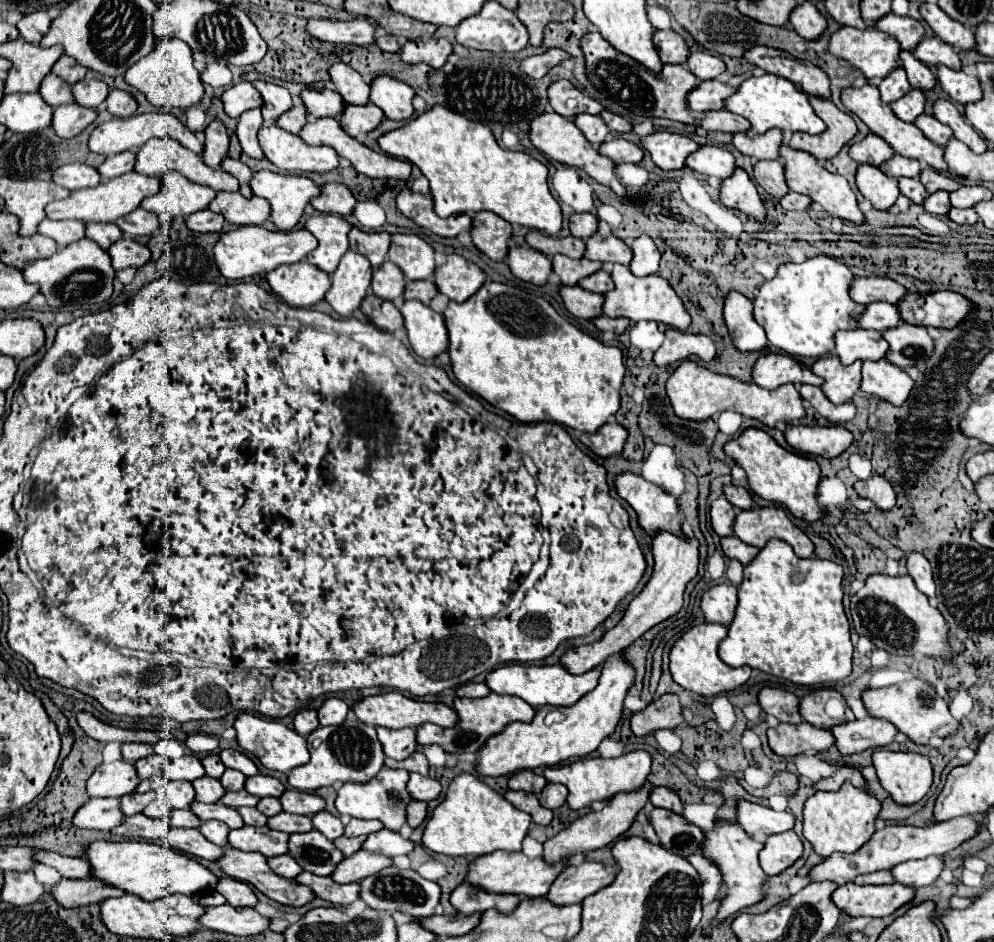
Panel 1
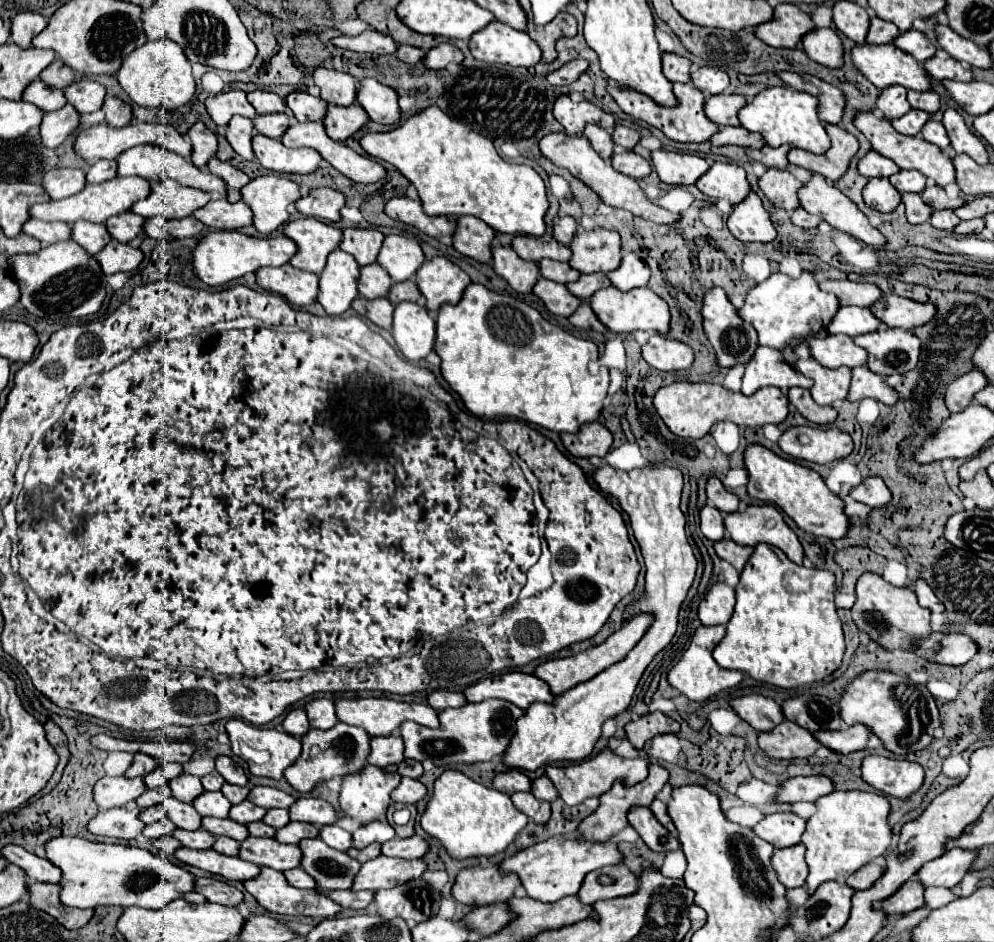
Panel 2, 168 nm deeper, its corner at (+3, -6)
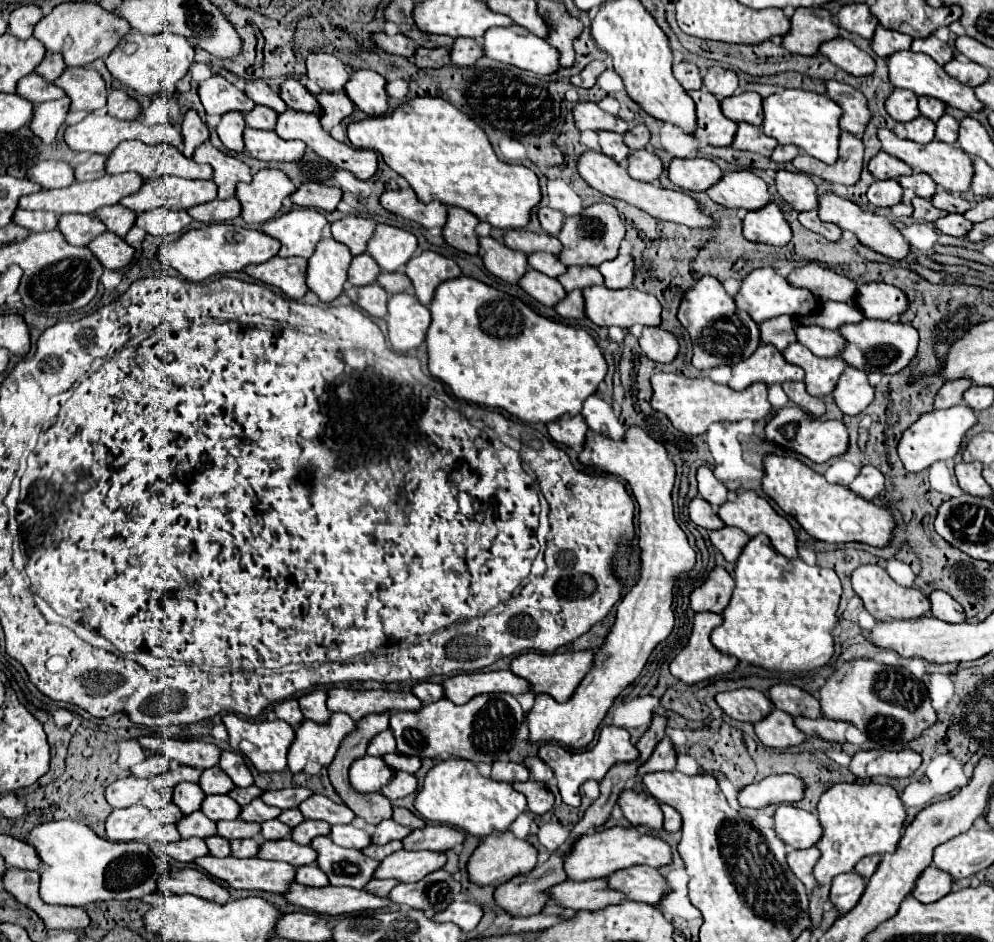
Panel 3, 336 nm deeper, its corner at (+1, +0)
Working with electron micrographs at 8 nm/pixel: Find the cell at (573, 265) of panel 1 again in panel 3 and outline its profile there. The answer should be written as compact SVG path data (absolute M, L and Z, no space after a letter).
M532 253L532 255L528 255L528 265L530 265L532 269L538 269L540 273L544 273L544 275L548 275L548 277L560 277L560 275L564 275L566 269L568 269L568 267L566 267L564 263L560 263L558 257L552 255L552 253Z

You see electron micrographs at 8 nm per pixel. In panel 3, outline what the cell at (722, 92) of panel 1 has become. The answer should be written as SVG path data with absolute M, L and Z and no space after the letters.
M740 93L722 99L720 109L728 119L736 123L740 121L746 121L750 125L762 123L762 97L758 93Z

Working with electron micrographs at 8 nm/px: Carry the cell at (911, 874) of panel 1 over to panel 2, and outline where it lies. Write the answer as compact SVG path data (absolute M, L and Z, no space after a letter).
M954 847L946 851L942 857L924 863L924 867L916 873L916 877L922 881L924 887L940 885L940 887L952 889L972 869L972 863L976 861L976 857L978 857L978 851Z

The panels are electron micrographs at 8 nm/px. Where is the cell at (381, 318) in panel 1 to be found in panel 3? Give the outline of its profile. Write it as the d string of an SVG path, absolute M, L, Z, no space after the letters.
M378 283L366 285L366 287L348 287L346 295L354 305L358 305L362 311L366 311L372 317L386 317L388 309L388 293L378 287Z

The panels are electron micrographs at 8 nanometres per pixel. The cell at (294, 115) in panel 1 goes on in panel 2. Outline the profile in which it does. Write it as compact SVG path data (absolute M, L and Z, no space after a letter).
M280 113L280 115L258 115L254 119L254 129L266 137L272 137L272 139L280 139L284 135L284 131L288 129L290 125L290 119L288 115Z

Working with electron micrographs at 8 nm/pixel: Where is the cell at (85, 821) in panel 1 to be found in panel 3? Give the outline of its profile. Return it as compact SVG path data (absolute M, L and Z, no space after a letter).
M140 803L124 809L114 809L106 819L106 835L110 841L142 841L152 829L152 813Z

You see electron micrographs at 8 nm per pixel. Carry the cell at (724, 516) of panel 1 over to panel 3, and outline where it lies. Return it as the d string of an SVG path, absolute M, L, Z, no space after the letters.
M700 497L690 501L688 513L690 513L690 519L692 519L696 525L700 525L700 527L704 527L704 529L708 529L708 531L714 531L714 529L722 529L722 527L724 527L724 521L716 515L716 511L712 509L712 505L706 503L706 501L700 499Z

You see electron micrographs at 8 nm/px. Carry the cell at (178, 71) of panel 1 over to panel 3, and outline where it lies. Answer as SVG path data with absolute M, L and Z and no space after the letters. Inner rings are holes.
M138 31L126 37L126 43L120 43L114 53L106 59L106 67L114 79L134 89L140 95L162 95L174 97L176 83L186 77L192 61L194 47L186 37L178 37L174 33L158 33L158 35L142 35ZM126 43L134 43L134 51L126 51Z

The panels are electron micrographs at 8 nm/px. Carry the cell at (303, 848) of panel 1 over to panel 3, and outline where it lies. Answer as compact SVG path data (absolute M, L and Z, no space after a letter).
M320 835L312 839L312 849L318 853L316 865L328 875L332 885L344 885L362 889L378 867L376 859L362 855L358 849L342 849L328 835Z

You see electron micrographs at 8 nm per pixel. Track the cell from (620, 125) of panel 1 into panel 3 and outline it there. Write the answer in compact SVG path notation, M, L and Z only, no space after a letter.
M636 125L624 133L624 143L630 147L630 151L644 149L648 141L650 141L650 131L646 129L646 125Z

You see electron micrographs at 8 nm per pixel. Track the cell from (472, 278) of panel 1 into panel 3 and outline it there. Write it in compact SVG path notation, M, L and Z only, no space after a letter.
M422 251L414 259L410 259L410 263L406 265L406 275L414 283L416 297L422 301L422 305L430 307L436 287L444 281L460 277L462 271L452 259L436 251Z

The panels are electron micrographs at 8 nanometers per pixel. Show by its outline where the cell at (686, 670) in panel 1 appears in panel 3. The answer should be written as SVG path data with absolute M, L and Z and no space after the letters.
M696 613L688 645L670 663L670 673L674 677L688 685L694 685L700 681L708 681L716 675L732 673L738 667L738 659L722 655L710 643L710 633L720 627L720 623L722 615Z

